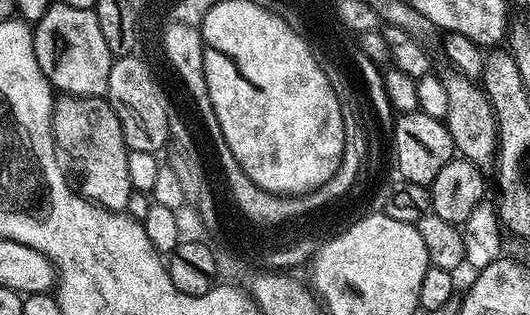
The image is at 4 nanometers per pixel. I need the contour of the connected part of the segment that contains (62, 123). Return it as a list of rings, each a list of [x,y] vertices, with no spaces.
[[[60,95],[52,106],[52,137],[65,158],[77,161],[84,168],[78,189],[101,209],[124,211],[133,190],[130,183],[129,148],[124,141],[122,123],[104,97],[73,97]]]

